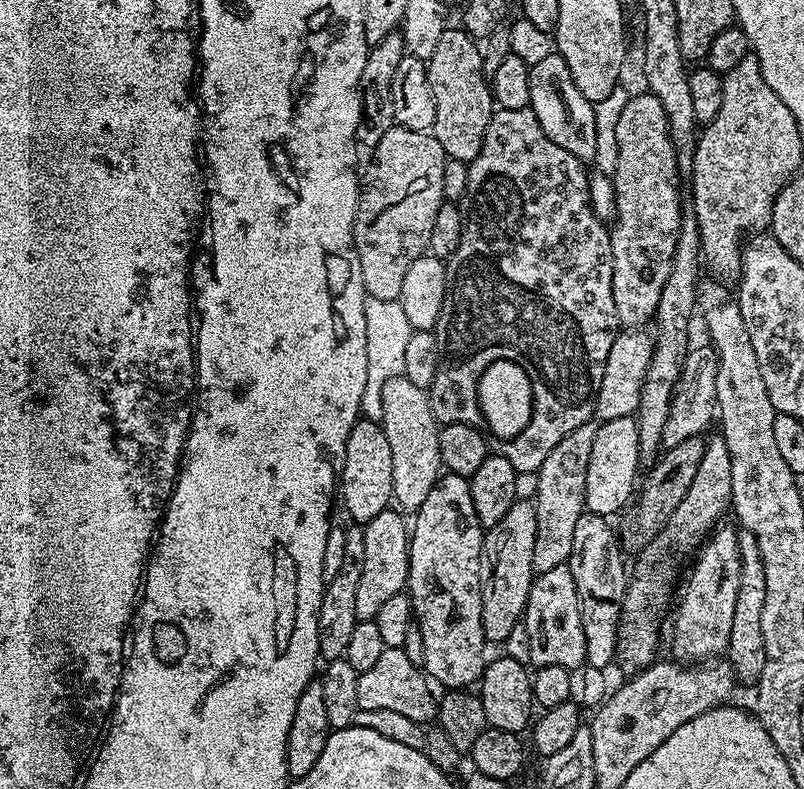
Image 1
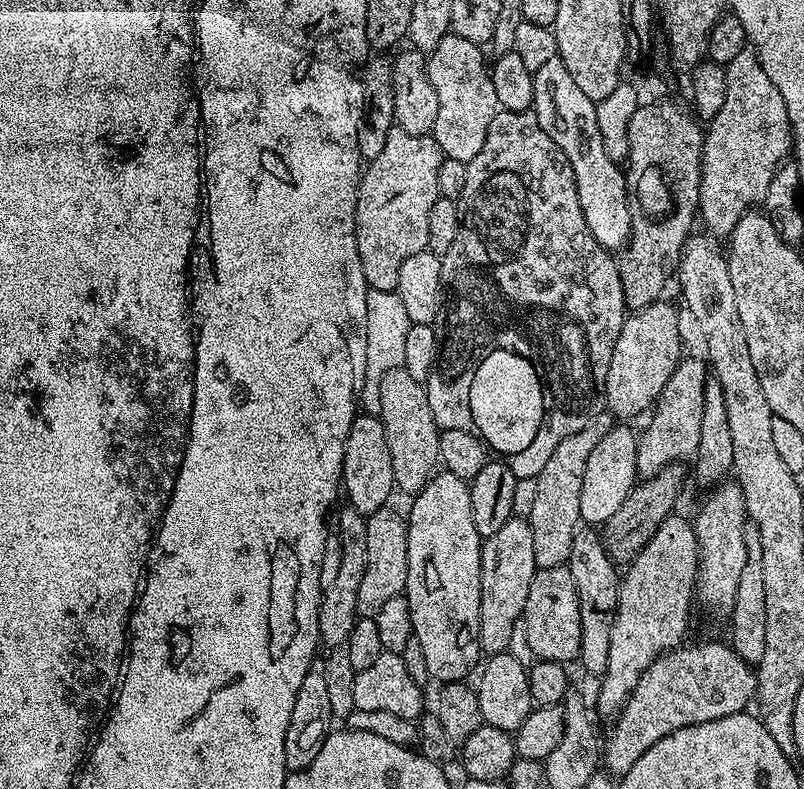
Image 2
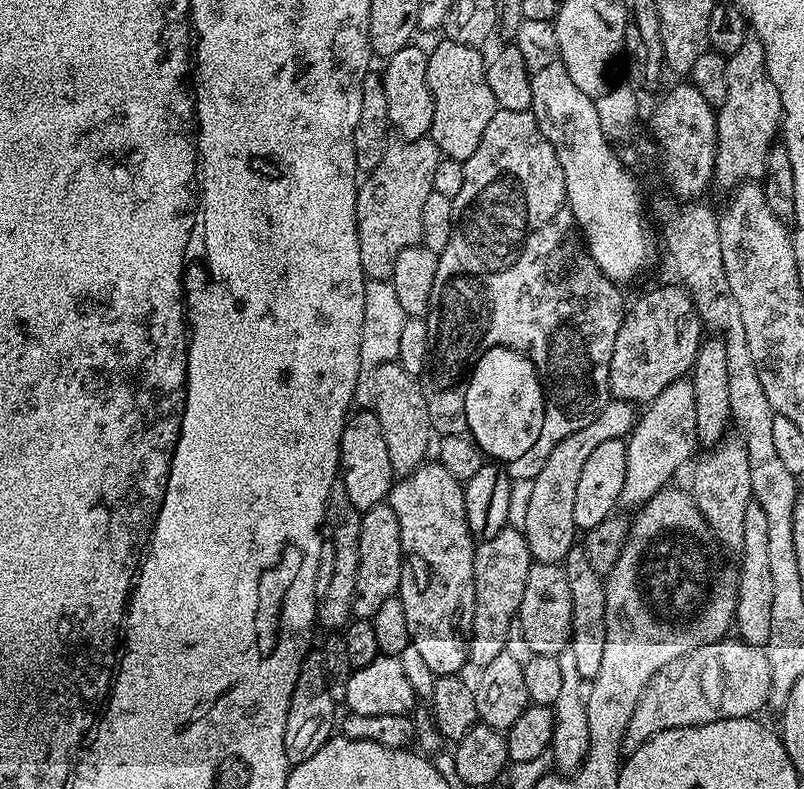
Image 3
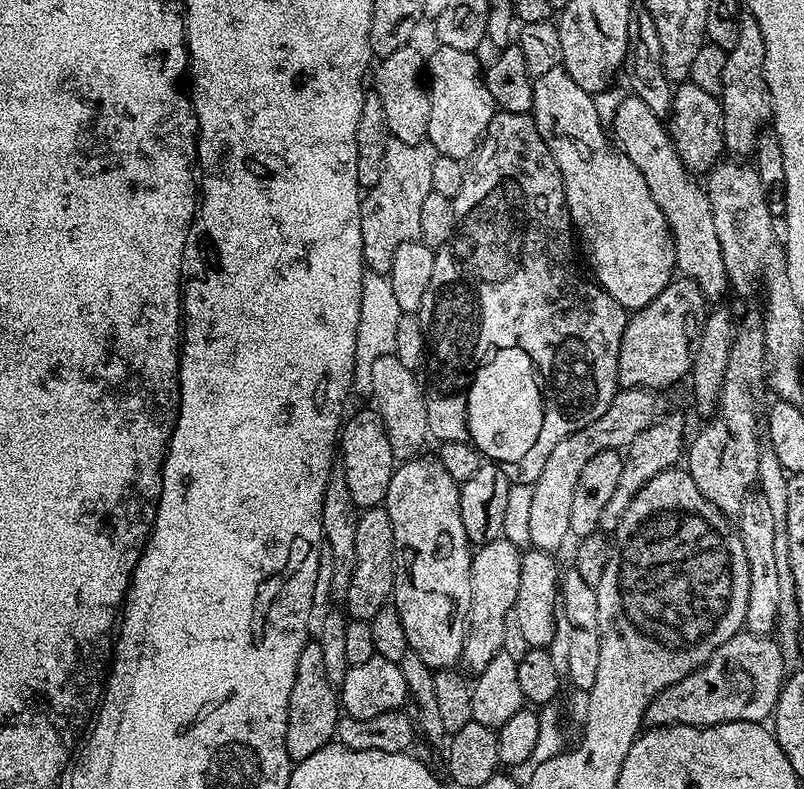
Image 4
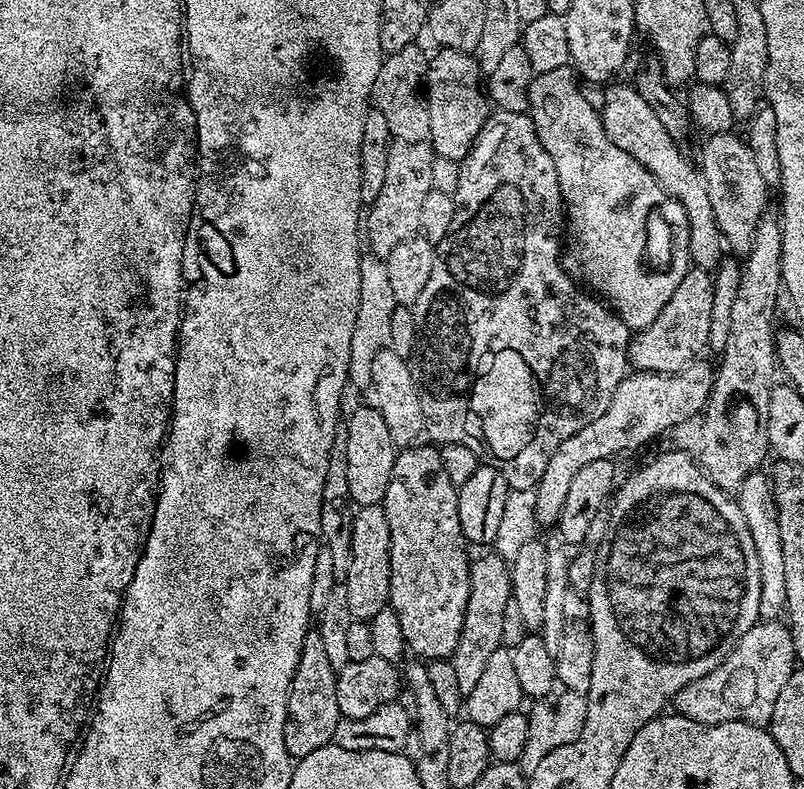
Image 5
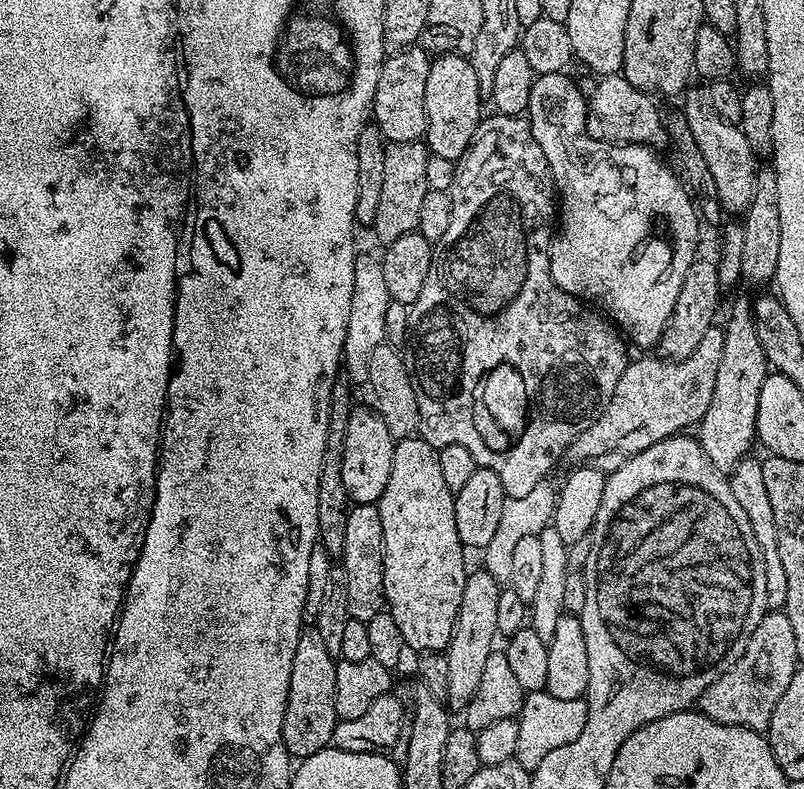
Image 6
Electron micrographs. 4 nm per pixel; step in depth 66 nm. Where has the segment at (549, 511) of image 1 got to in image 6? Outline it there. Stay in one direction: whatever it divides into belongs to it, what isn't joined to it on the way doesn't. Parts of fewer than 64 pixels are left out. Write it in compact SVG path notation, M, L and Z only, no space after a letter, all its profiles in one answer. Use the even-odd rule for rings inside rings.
M713 326L708 329L706 338L684 360L670 360L656 354L644 354L641 360L633 359L622 370L622 378L618 378L618 386L614 386L614 398L610 398L610 406L602 410L602 414L574 442L570 442L566 453L569 465L576 466L588 462L591 456L608 456L611 452L635 454L654 446L688 430L688 427L699 425L700 419L706 414L706 406L710 406L710 398L714 398L714 382L718 379L718 362L722 362L722 346L724 345L724 329Z

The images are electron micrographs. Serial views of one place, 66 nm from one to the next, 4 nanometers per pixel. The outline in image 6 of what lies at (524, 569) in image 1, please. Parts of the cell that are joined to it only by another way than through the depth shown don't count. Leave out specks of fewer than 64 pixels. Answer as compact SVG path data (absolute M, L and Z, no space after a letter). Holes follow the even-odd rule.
M469 571L465 575L462 606L458 606L458 618L452 631L452 640L446 649L450 666L450 686L446 704L452 710L462 710L470 702L470 698L474 698L474 690L478 690L478 681L482 679L486 667L486 658L490 658L490 654L497 647L498 598L502 584L491 572L479 571Z

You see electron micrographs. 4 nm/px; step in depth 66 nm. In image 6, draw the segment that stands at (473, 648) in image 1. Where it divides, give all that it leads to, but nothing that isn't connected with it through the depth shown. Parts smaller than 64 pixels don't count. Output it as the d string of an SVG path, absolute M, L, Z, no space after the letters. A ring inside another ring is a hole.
M400 438L395 441L395 446L394 458L390 462L390 478L386 482L386 490L378 501L378 507L382 514L382 534L384 535L384 602L386 611L393 616L405 645L409 649L413 648L416 654L444 652L452 640L452 631L458 618L458 606L462 606L462 590L466 575L466 567L464 568L466 549L458 538L458 526L454 526L454 494L442 479L442 466L438 466L440 454L437 449L429 446L423 438Z

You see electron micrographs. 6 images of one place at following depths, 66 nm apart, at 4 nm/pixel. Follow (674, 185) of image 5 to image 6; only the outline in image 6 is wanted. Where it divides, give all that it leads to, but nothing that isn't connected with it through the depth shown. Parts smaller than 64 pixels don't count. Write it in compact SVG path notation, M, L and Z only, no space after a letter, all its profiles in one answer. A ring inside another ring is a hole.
M622 74L605 76L599 81L600 85L593 90L586 104L586 131L599 140L621 144L656 144L665 143L666 124L660 120L660 112L651 95L635 88Z

